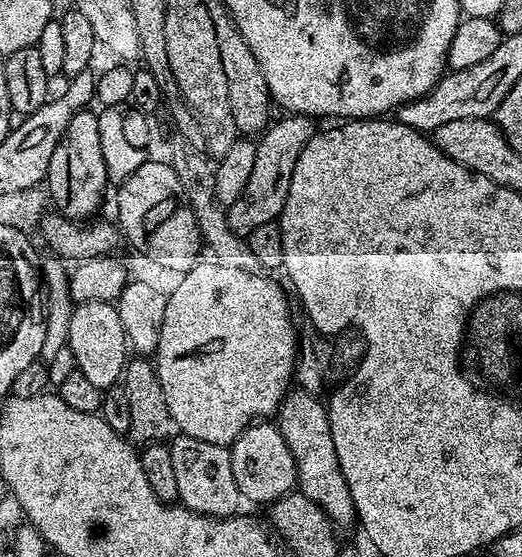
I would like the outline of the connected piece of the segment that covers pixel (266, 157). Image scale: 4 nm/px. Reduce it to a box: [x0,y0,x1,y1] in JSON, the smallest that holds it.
[227,114,315,237]

